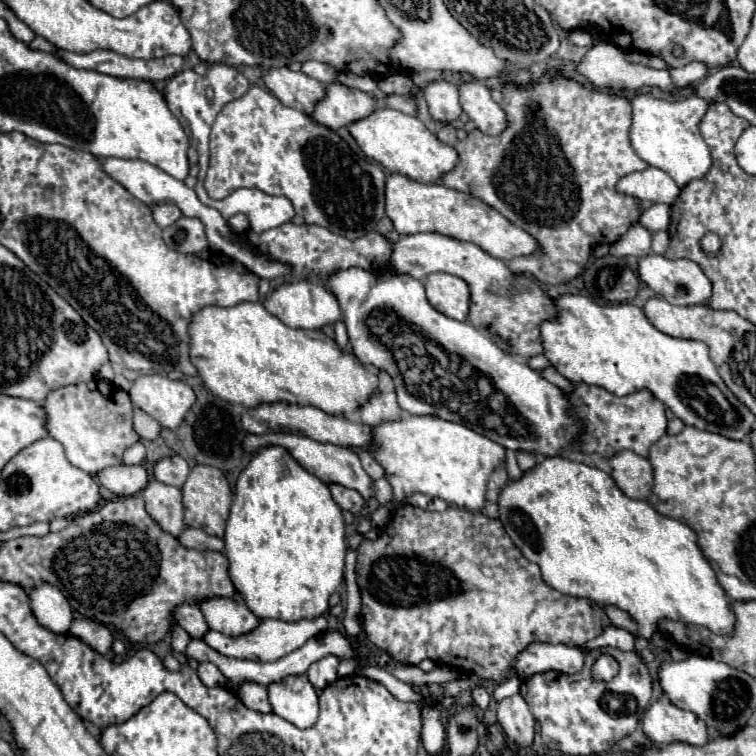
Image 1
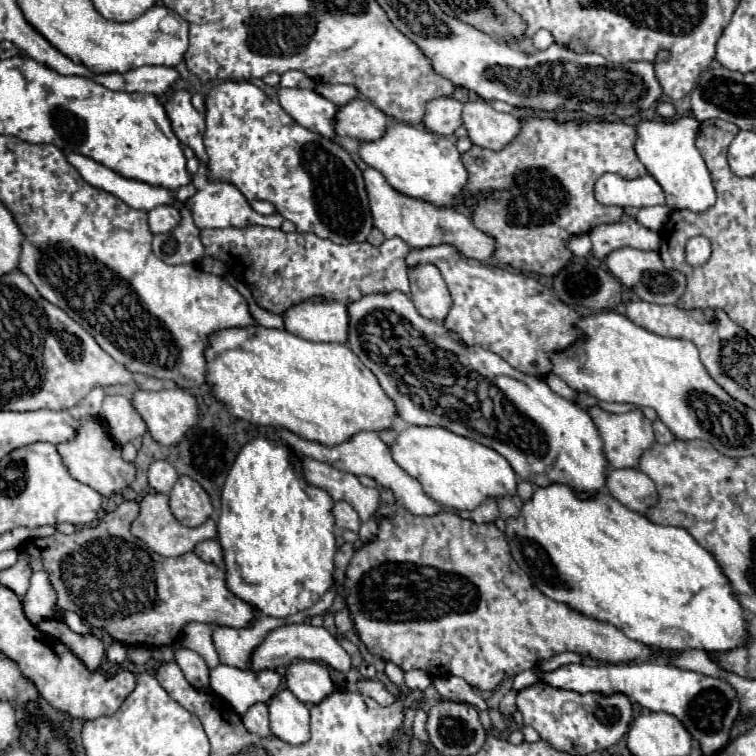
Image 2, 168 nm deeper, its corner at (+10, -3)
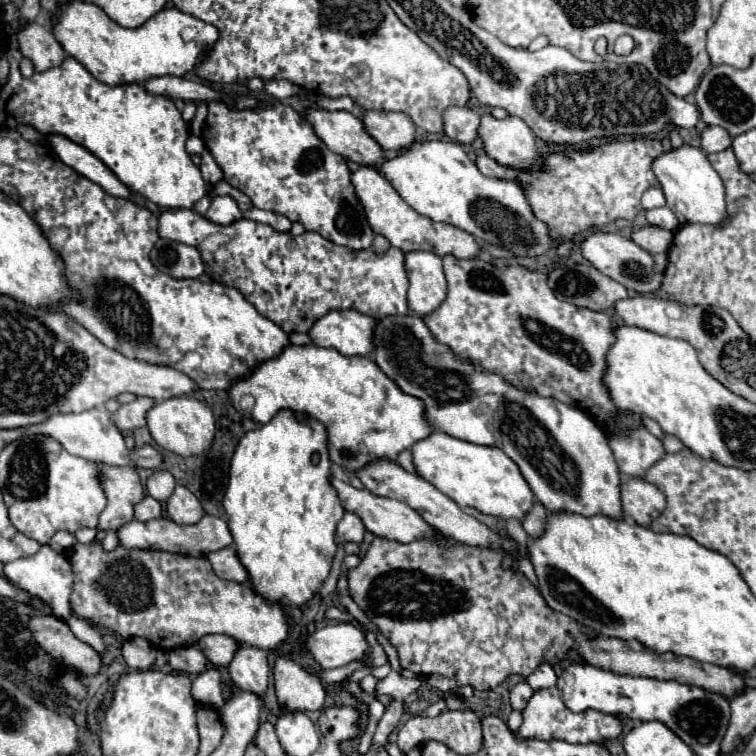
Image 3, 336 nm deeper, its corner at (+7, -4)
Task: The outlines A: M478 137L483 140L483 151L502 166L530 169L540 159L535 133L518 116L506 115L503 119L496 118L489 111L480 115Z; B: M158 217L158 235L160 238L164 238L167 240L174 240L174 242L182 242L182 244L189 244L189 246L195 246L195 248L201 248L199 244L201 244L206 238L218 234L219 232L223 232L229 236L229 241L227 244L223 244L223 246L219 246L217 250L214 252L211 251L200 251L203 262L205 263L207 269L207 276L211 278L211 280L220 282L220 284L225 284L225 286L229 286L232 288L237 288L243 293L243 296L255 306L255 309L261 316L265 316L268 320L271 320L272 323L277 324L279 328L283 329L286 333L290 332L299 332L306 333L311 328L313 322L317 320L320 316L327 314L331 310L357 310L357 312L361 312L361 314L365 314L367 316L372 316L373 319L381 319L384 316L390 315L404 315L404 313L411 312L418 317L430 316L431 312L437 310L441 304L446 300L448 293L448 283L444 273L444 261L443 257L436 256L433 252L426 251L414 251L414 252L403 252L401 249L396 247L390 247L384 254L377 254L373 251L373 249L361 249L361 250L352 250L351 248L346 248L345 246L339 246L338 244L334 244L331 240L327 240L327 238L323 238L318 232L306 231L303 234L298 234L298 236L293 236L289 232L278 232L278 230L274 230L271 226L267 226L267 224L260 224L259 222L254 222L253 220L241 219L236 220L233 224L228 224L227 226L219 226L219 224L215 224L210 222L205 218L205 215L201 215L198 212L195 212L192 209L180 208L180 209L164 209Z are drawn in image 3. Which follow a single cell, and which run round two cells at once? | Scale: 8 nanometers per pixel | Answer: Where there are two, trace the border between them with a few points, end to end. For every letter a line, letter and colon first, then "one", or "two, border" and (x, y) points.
A: one
B: two, border (405, 253), (406, 300), (409, 311)

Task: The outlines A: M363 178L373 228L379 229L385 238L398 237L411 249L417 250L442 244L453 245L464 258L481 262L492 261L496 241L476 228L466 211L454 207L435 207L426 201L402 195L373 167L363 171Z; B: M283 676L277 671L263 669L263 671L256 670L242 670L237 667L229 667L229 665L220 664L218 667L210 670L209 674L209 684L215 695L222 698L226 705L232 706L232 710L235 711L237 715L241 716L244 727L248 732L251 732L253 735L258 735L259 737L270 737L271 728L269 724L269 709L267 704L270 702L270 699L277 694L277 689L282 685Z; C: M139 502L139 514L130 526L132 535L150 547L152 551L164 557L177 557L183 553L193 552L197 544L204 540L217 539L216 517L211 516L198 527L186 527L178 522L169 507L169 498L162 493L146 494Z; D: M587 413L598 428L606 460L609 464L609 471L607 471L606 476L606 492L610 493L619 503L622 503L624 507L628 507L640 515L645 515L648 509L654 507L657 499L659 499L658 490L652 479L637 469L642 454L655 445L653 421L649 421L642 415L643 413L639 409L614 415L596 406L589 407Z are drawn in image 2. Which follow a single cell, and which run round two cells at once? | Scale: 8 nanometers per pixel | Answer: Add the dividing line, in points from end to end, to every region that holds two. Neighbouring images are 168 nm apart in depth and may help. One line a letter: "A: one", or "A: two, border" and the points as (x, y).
A: one
B: two, border (266, 704), (256, 702), (241, 716)
C: one
D: two, border (609, 468), (623, 468), (636, 468)

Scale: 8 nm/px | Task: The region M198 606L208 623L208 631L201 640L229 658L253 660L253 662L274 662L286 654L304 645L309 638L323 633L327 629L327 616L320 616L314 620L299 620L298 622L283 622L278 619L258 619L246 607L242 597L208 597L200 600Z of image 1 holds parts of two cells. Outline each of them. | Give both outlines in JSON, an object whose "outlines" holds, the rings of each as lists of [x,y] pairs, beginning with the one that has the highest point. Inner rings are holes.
{"outlines":[[[[208,597],[198,606],[211,630],[228,636],[241,636],[258,626],[260,619],[246,607],[242,597]]],[[[320,616],[314,620],[299,620],[298,622],[283,622],[278,619],[260,619],[256,628],[241,634],[241,636],[228,636],[217,632],[217,630],[208,629],[201,640],[222,654],[229,658],[237,658],[240,660],[253,660],[253,662],[274,662],[283,658],[286,654],[294,652],[294,650],[304,645],[309,638],[317,636],[325,632],[327,629],[327,616]]]]}

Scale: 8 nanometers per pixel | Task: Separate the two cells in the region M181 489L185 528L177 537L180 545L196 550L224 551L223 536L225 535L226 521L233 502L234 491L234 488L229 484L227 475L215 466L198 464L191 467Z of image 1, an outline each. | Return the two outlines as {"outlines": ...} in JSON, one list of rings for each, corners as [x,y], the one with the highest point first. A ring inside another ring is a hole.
{"outlines":[[[[198,464],[191,467],[186,482],[181,489],[183,492],[185,526],[202,530],[209,536],[223,539],[234,491],[234,488],[229,484],[227,475],[215,466]]],[[[185,526],[182,533],[177,537],[178,542],[184,548],[191,548],[196,550],[214,550],[224,551],[225,544],[223,539],[216,538],[216,536],[209,536],[202,530]]]]}

